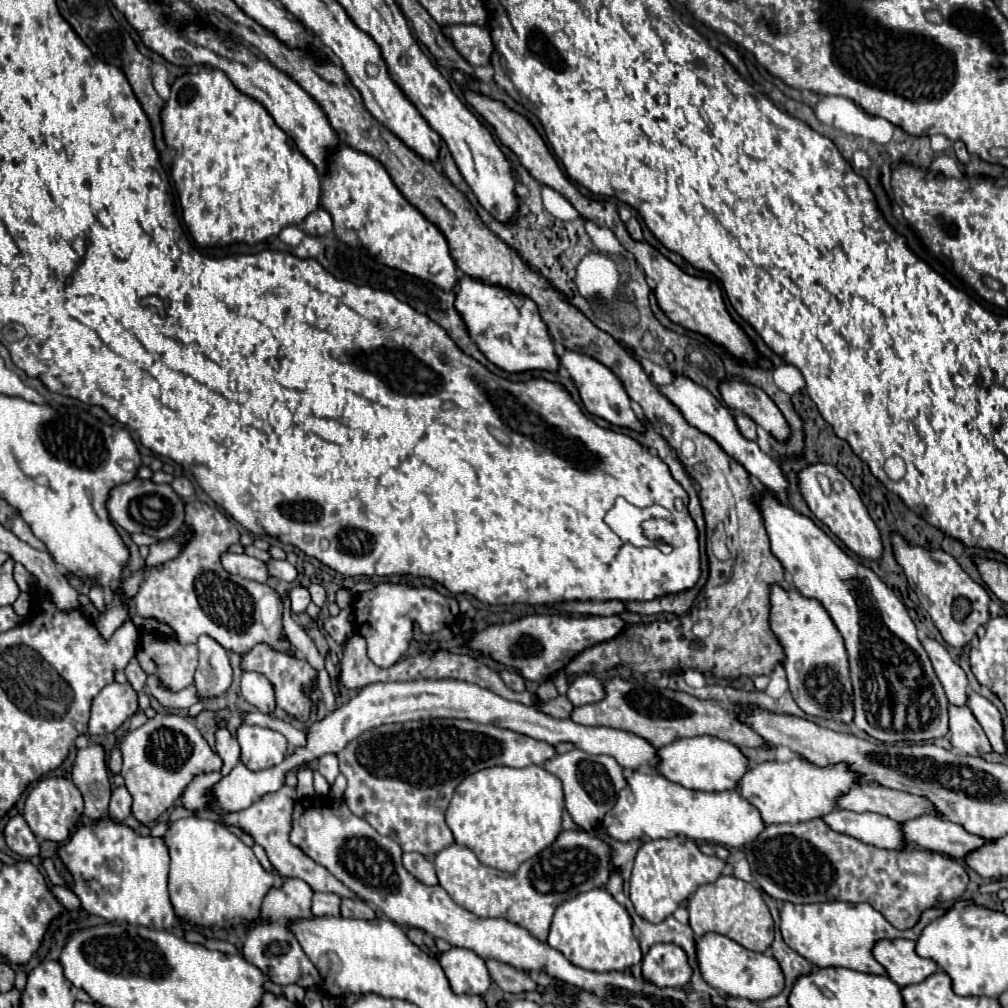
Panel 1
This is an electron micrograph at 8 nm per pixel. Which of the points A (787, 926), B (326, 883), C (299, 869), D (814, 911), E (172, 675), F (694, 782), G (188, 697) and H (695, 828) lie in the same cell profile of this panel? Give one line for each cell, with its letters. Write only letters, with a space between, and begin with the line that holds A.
A D
B C
E
F
G
H

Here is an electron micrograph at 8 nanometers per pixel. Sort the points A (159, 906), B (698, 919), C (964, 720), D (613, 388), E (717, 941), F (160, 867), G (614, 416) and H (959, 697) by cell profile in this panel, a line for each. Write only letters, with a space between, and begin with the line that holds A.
A F
B
C
D G
E
H

